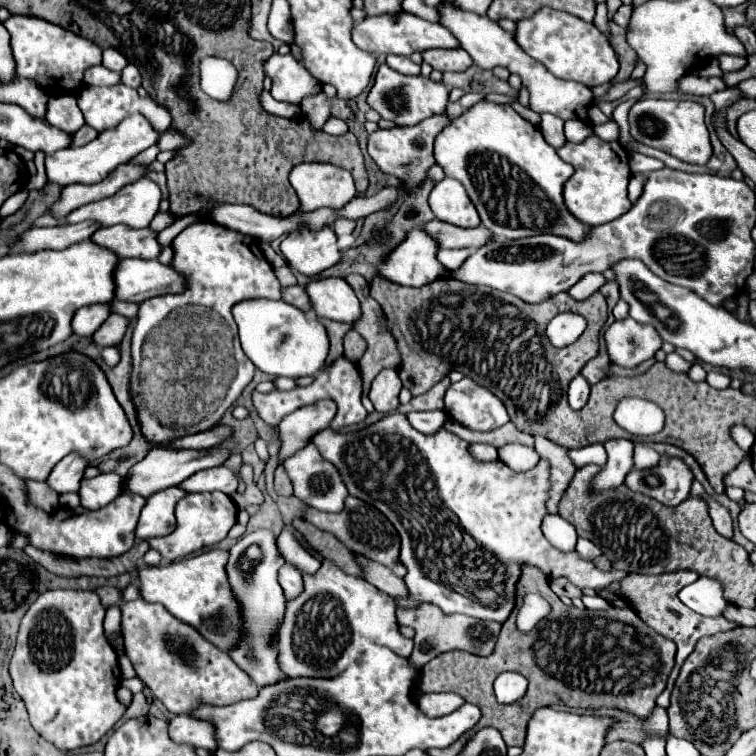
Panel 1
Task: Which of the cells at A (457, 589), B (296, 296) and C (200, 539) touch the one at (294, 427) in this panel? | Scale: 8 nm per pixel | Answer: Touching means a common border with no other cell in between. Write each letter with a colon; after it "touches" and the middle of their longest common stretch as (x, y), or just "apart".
A: touches (318, 433)
B: apart
C: apart

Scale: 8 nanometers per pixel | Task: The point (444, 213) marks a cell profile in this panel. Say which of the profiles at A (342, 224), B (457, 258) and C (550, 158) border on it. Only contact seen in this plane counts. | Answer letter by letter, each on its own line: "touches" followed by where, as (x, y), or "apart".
A: apart
B: apart
C: touches (467, 195)

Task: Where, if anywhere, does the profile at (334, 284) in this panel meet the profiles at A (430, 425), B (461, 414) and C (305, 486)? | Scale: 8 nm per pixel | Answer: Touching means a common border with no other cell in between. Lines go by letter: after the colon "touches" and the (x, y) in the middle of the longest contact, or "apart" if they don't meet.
A: apart
B: apart
C: apart

